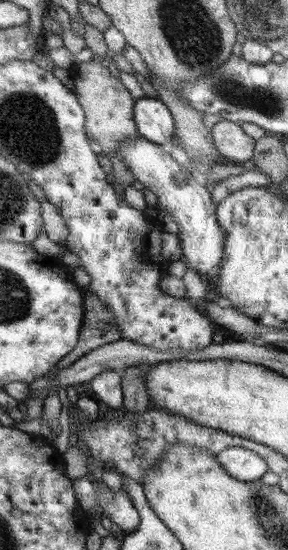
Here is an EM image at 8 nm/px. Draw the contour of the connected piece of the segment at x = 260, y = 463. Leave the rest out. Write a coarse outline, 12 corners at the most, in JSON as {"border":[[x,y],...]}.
{"border":[[230,446],[217,454],[229,476],[261,480],[269,464],[260,454]]}

